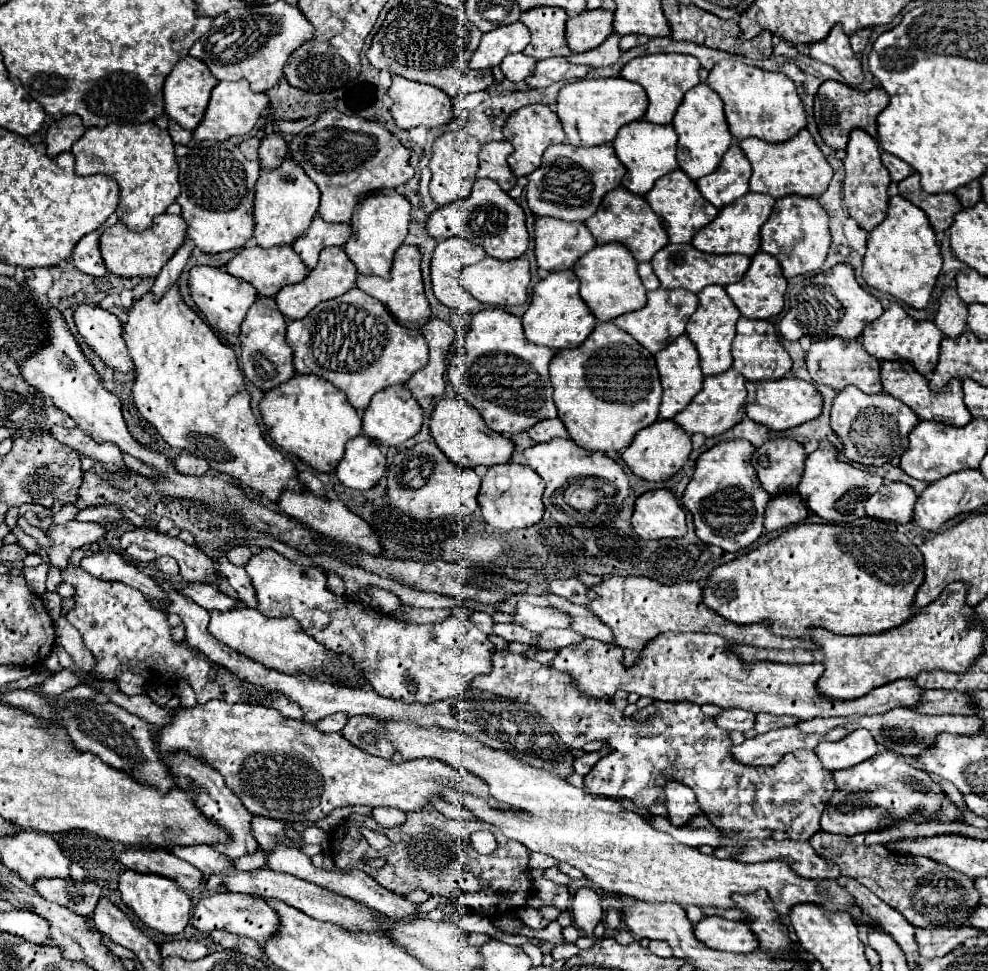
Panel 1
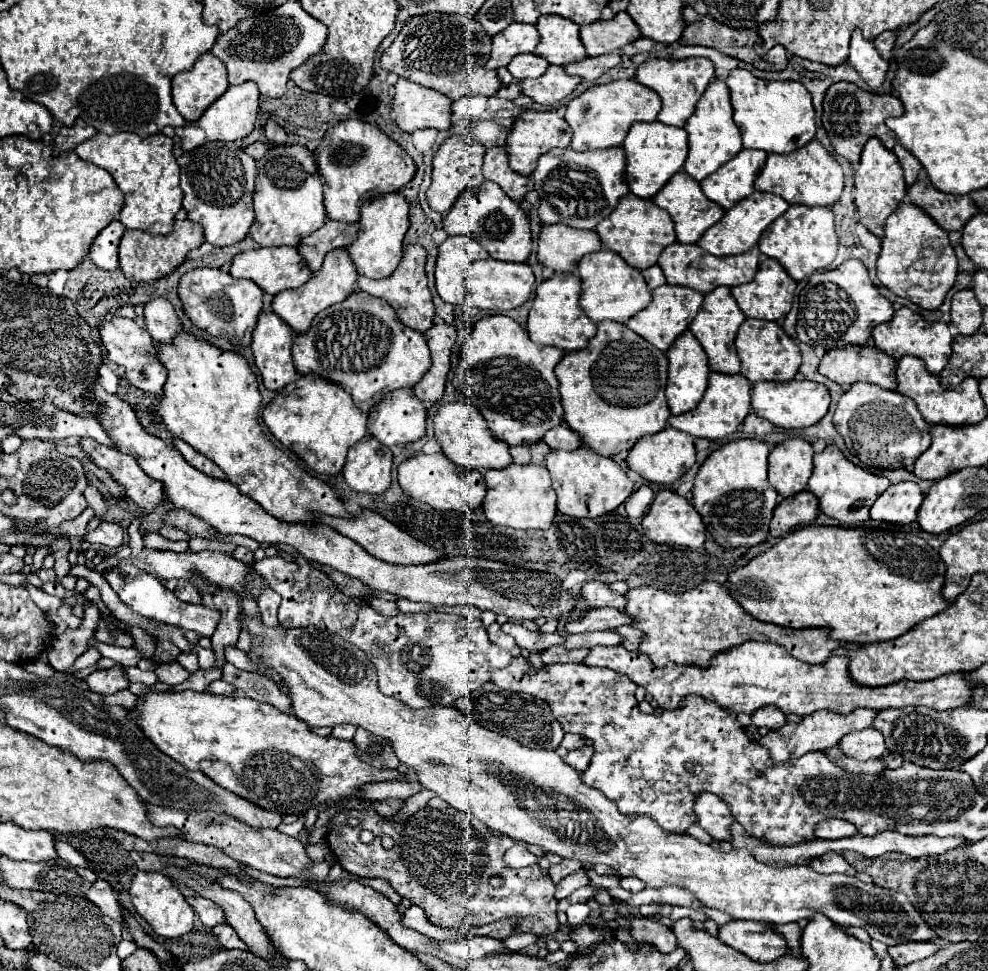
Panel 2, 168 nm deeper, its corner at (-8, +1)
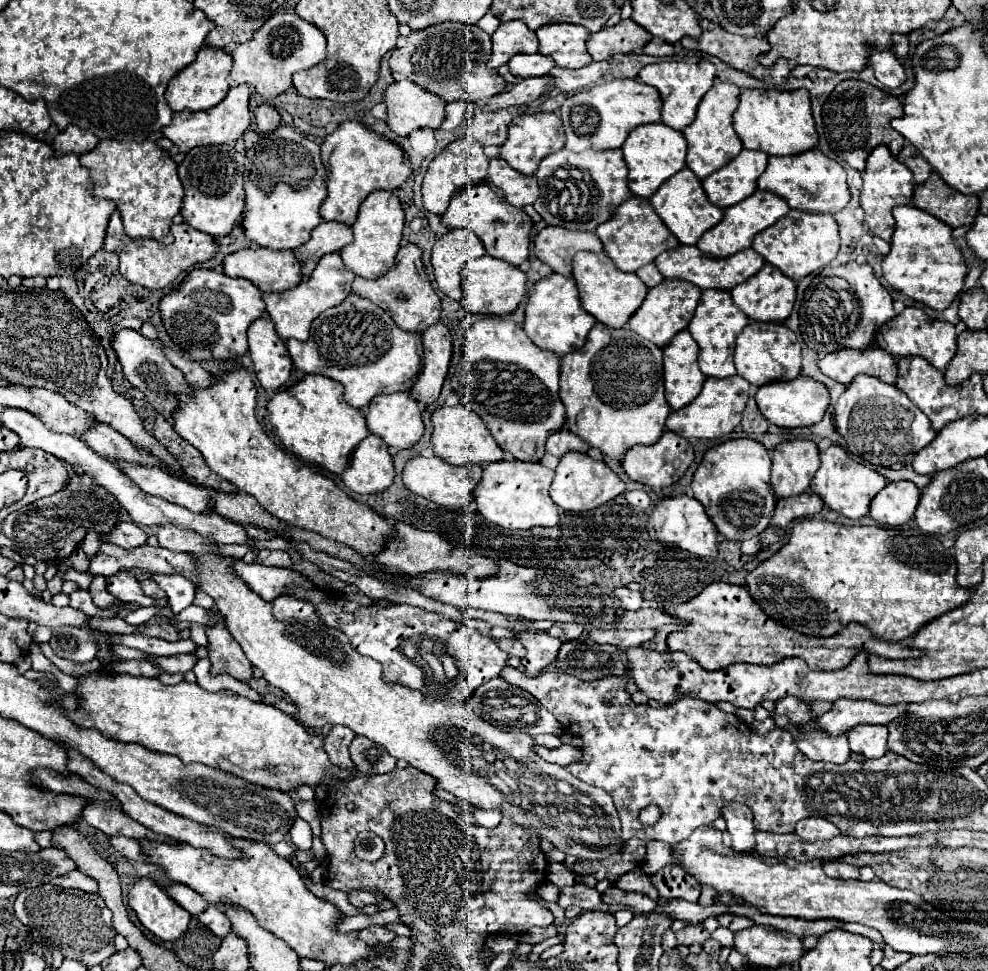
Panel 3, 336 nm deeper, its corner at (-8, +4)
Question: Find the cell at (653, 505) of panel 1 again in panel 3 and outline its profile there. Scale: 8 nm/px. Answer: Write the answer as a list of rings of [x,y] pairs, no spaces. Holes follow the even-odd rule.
[[[687,494],[659,500],[653,512],[649,514],[647,532],[651,540],[663,542],[663,544],[675,544],[683,550],[691,550],[691,554],[697,554],[697,556],[717,554],[717,528],[705,514],[705,508],[701,506],[701,502],[697,502],[693,496],[687,496]]]

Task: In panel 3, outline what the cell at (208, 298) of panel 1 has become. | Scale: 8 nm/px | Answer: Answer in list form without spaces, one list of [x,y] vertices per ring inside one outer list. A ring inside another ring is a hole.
[[[209,268],[191,270],[179,288],[171,290],[159,302],[163,324],[173,342],[191,356],[191,360],[235,360],[247,352],[247,328],[265,312],[261,290],[245,280],[231,278]]]

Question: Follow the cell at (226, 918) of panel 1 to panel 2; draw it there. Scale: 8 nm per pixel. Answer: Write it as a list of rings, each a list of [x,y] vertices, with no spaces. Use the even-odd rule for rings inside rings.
[[[185,895],[185,901],[199,915],[199,919],[201,919],[201,923],[205,927],[215,927],[217,923],[225,923],[221,909],[213,901],[209,901],[209,899],[201,897],[201,895]]]

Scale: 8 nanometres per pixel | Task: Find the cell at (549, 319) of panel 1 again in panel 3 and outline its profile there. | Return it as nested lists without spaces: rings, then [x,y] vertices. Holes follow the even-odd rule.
[[[551,274],[549,278],[541,278],[535,284],[533,292],[529,294],[529,300],[525,306],[523,330],[539,348],[551,350],[559,356],[565,356],[565,354],[575,352],[577,348],[581,348],[585,344],[585,338],[595,322],[597,320],[581,308],[575,280],[565,278],[561,274]]]

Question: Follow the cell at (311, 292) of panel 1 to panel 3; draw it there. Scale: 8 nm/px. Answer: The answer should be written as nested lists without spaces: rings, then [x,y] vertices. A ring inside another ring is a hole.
[[[337,252],[325,254],[321,256],[317,268],[313,270],[313,274],[309,278],[305,278],[301,284],[297,284],[291,290],[285,292],[271,292],[265,294],[265,306],[267,312],[271,316],[271,320],[275,322],[277,334],[287,340],[287,338],[297,338],[297,340],[307,340],[309,338],[309,328],[311,328],[311,320],[315,320],[323,310],[327,310],[329,306],[337,306],[341,304],[349,294],[351,294],[351,282],[353,282],[355,274],[349,272],[349,268],[345,268],[341,256]]]

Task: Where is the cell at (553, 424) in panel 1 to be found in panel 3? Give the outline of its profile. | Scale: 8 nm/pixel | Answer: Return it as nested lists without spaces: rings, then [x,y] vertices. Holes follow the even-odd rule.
[[[561,428],[557,432],[553,432],[545,444],[545,450],[549,454],[555,454],[557,458],[561,458],[565,452],[569,450],[577,450],[577,452],[587,452],[589,444],[585,444],[585,440],[581,440],[577,434],[569,432],[567,428]]]

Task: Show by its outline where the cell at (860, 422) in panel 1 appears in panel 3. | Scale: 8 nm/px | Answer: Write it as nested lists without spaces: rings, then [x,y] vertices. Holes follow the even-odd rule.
[[[865,374],[857,376],[841,394],[835,404],[833,420],[837,432],[847,440],[847,450],[853,456],[893,470],[911,464],[913,456],[935,438],[929,418],[897,386]]]

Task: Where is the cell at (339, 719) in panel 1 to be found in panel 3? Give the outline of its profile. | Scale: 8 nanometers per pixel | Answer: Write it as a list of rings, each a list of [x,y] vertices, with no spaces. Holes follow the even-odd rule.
[[[333,726],[331,732],[325,738],[325,750],[329,754],[329,760],[341,768],[355,768],[355,764],[349,758],[349,744],[355,738],[355,732],[345,726]]]

